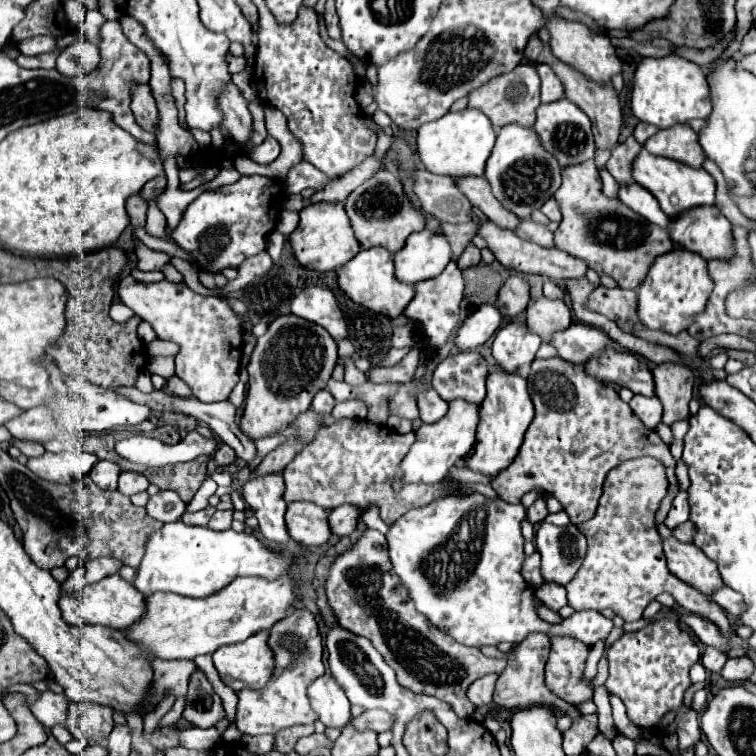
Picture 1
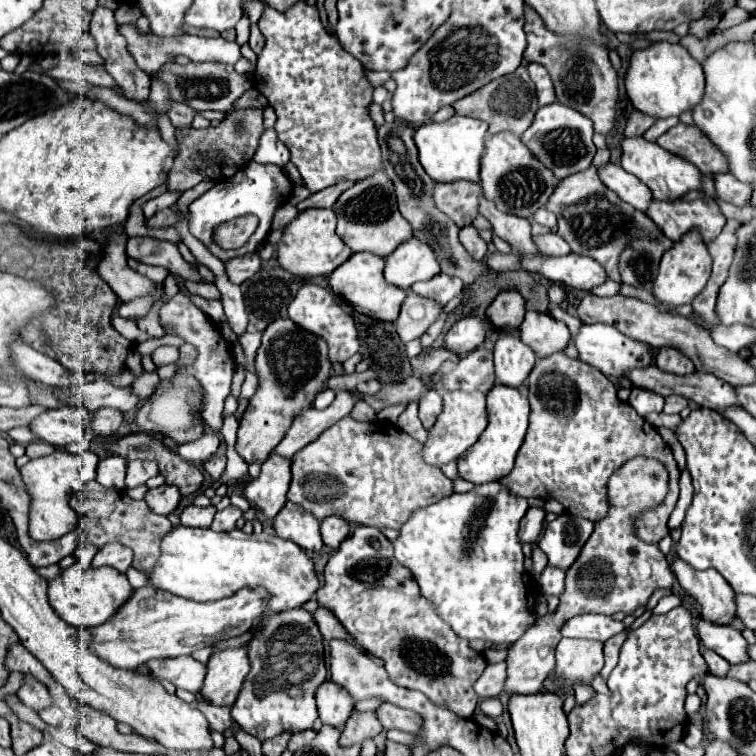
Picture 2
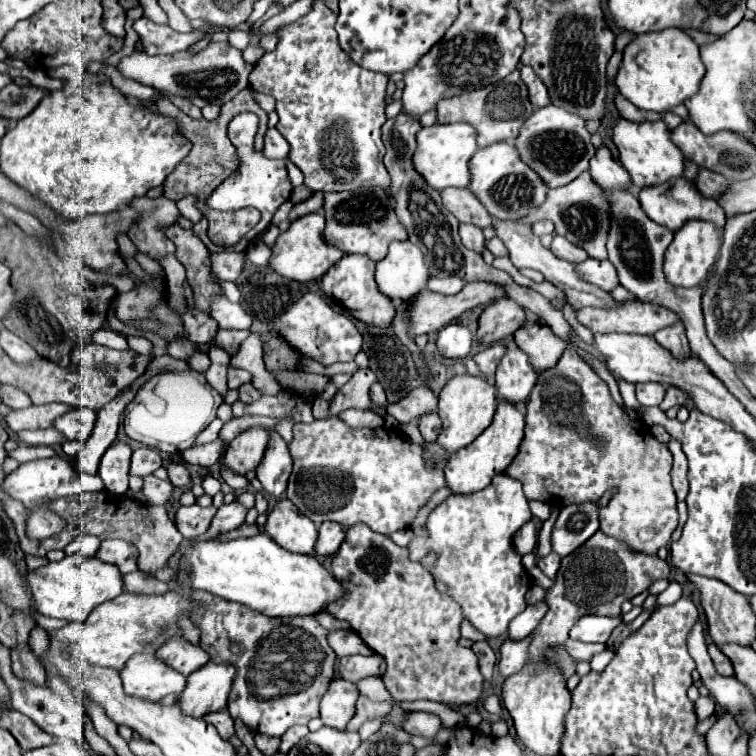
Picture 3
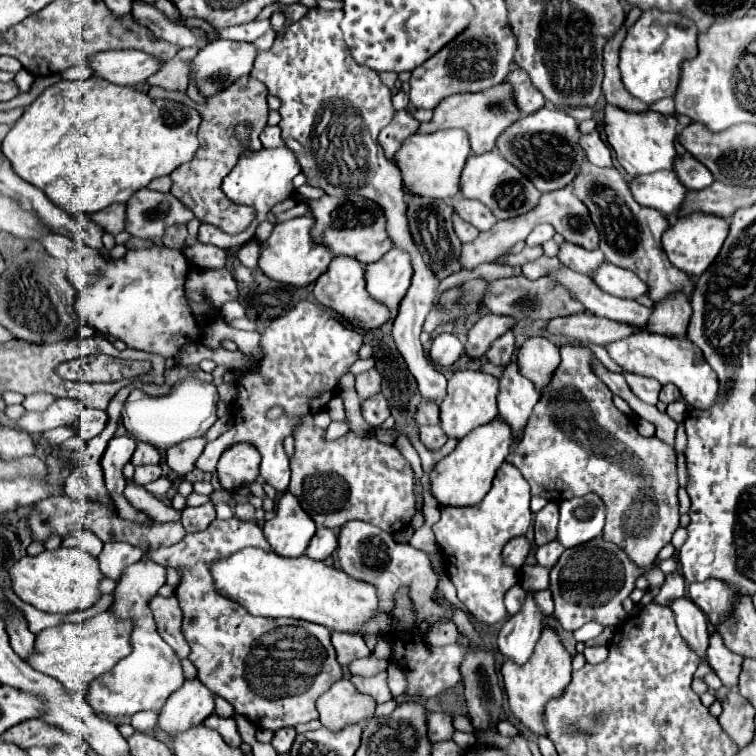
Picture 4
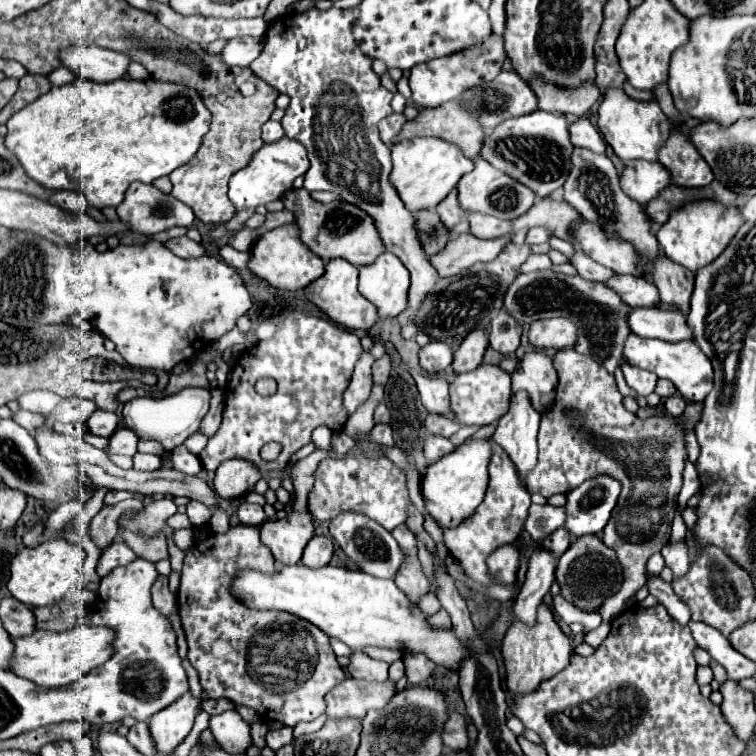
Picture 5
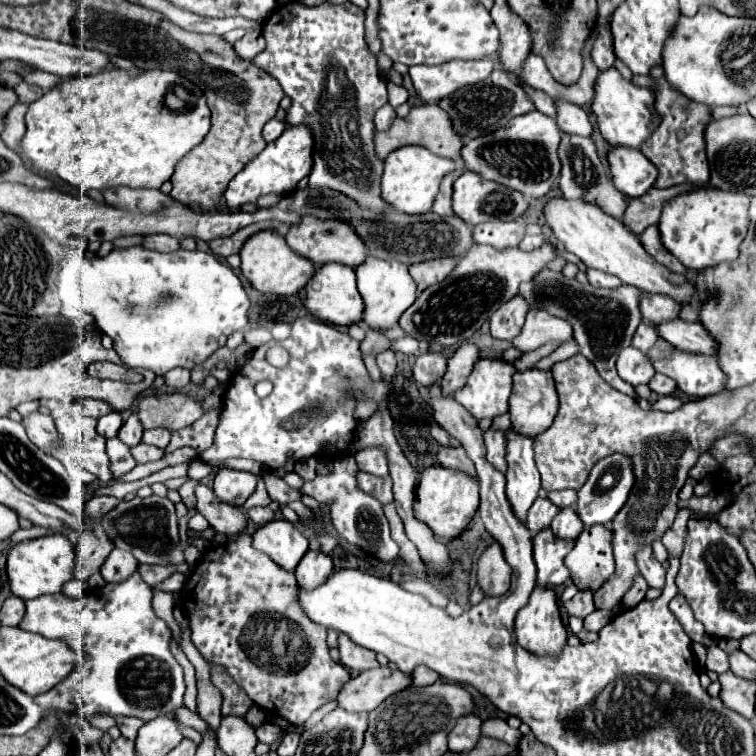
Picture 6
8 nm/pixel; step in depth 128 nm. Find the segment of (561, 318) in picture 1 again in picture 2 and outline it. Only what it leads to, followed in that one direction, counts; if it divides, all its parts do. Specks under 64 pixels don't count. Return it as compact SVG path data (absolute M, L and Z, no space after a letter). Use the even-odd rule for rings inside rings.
M530 310L520 326L520 338L524 338L524 344L528 344L538 358L544 358L562 352L570 342L570 332L564 322L550 314Z

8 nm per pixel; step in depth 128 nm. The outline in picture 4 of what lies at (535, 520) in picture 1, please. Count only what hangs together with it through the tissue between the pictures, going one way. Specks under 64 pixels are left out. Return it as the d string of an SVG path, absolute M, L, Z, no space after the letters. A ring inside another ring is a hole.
M524 536L510 540L510 542L504 546L504 550L502 550L502 554L504 554L504 564L514 566L514 568L520 570L522 564L524 564L524 560L526 560L526 556L528 556L528 550L530 550L530 542L528 542Z

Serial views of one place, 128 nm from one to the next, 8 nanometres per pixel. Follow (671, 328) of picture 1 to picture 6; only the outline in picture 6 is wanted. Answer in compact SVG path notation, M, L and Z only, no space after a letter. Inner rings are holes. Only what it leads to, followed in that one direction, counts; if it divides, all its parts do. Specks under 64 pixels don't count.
M698 188L668 200L658 222L662 244L686 266L704 270L720 262L732 262L748 232L750 196L740 192L724 192L718 188Z

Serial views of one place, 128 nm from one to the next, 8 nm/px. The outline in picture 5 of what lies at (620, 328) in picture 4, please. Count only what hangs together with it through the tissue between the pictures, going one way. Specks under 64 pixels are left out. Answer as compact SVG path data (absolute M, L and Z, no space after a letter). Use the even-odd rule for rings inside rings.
M564 318L536 320L530 324L528 342L538 350L570 348L576 342L576 326L572 324L572 320Z

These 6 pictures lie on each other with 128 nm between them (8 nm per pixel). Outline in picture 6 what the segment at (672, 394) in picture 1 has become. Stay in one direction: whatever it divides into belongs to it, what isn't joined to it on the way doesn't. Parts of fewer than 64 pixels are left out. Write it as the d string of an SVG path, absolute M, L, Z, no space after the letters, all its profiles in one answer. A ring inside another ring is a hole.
M648 226L642 234L640 234L640 242L642 246L646 248L648 254L652 254L660 264L668 266L672 272L678 272L678 274L686 274L686 268L664 248L664 244L660 242L660 232L658 232L658 226ZM654 374L652 376L652 380L648 382L648 388L652 390L652 392L656 392L656 394L674 394L674 390L676 390L676 382L670 378L670 376L664 376L664 374Z

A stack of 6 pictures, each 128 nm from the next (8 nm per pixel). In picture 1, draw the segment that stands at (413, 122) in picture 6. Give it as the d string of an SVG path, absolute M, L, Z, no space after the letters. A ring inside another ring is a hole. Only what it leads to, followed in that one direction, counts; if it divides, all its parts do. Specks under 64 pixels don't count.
M520 64L508 74L492 78L488 84L476 88L468 96L468 108L480 108L490 120L492 126L498 130L506 124L520 124L520 126L532 126L536 120L536 108L540 106L540 78L532 64Z

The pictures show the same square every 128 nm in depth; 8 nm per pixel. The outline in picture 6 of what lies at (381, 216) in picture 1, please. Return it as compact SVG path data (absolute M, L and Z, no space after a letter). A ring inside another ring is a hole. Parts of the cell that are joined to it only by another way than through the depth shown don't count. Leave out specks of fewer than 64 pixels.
M304 216L298 226L292 226L290 232L286 234L286 244L296 250L296 254L312 260L312 264L322 266L328 262L340 262L350 268L360 266L366 260L366 246L364 242L356 236L356 232L340 220L320 220L314 216Z

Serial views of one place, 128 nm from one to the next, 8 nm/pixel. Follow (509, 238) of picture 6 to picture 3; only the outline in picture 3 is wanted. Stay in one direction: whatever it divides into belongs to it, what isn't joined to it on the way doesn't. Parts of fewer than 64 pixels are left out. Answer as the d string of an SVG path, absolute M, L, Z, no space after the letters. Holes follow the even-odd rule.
M446 188L442 192L442 202L460 222L470 222L480 228L492 226L492 216L468 188Z

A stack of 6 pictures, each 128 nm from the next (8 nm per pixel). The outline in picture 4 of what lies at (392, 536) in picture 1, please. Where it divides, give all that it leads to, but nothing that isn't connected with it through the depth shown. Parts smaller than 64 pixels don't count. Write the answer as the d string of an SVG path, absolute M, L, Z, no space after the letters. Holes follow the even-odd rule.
M504 462L494 476L490 492L480 504L466 508L442 508L442 518L432 526L438 546L444 552L446 572L458 590L458 600L472 616L486 624L506 618L504 592L518 584L518 570L504 566L502 548L508 540L524 536L530 522L530 486L516 466ZM588 622L588 624L584 624L582 628L578 628L578 630L574 632L574 638L576 638L578 642L586 642L586 640L590 640L590 638L596 638L600 632L602 632L602 626L600 626L598 622Z

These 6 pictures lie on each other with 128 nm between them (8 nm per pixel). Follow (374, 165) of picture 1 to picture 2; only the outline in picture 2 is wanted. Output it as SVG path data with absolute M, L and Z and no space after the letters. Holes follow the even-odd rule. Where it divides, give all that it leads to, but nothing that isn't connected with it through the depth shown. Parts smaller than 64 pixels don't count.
M348 180L338 182L338 184L330 186L330 188L324 188L324 190L316 192L316 194L310 194L306 200L298 202L296 208L298 208L300 212L302 212L302 210L308 210L308 208L332 208L334 202L336 202L336 198L338 198L344 190L348 190L350 186L352 186L352 182L348 182Z

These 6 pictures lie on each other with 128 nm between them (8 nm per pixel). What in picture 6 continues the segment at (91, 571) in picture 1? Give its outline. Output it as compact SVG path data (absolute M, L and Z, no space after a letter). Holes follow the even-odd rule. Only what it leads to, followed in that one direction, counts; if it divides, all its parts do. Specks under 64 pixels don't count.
M112 550L102 564L102 576L106 582L124 582L138 568L138 560L124 550Z

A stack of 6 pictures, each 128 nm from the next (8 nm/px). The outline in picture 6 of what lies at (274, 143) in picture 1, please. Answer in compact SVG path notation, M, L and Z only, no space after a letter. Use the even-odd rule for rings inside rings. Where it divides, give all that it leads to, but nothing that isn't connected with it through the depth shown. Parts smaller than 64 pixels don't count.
M272 118L272 120L266 122L262 136L264 136L266 142L274 142L274 140L284 132L284 130L286 130L286 124L280 122L280 120L276 120L276 118Z

